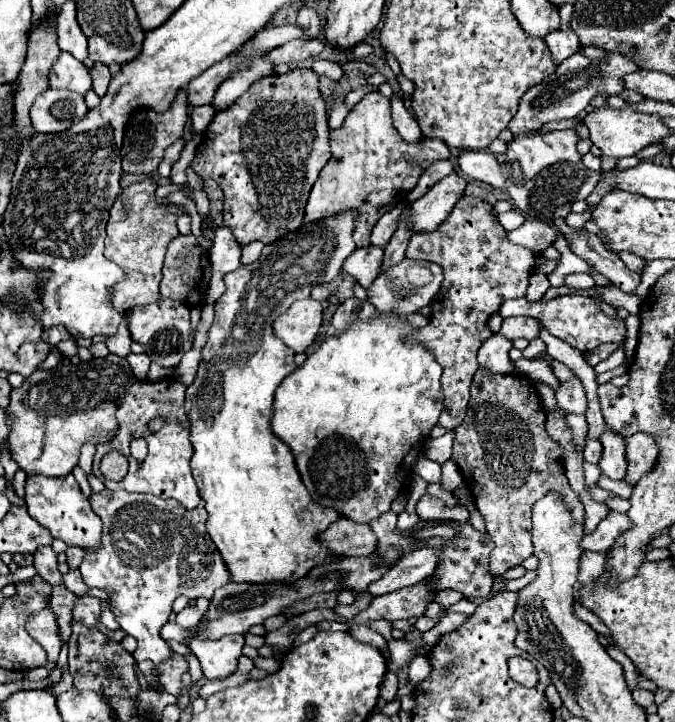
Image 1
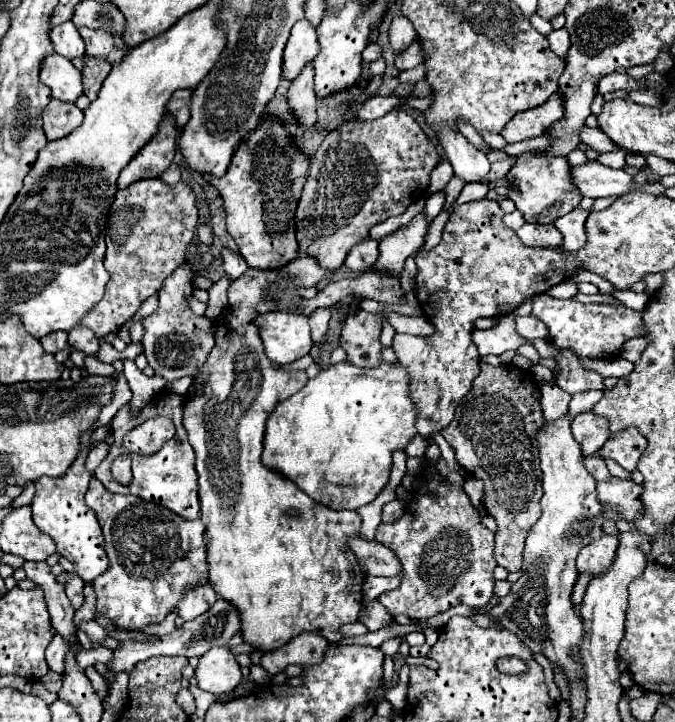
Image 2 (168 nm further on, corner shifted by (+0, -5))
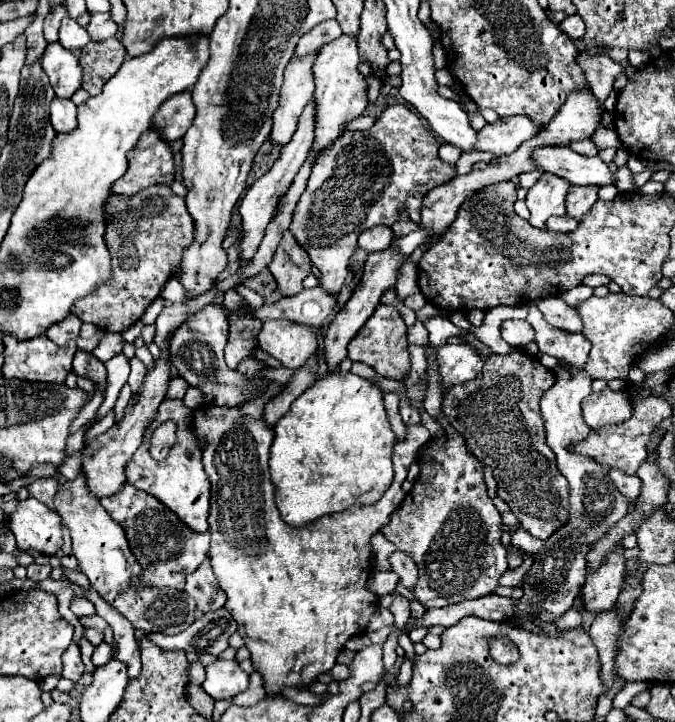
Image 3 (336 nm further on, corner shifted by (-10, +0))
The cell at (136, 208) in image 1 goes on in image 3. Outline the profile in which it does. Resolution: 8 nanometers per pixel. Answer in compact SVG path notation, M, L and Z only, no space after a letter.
M152 184L134 196L110 194L110 200L106 204L106 244L112 256L114 276L110 278L110 282L98 286L98 292L94 292L94 296L74 302L72 314L76 314L82 322L98 326L104 332L122 334L124 330L128 330L134 322L140 320L144 310L158 298L164 284L172 276L172 268L180 266L182 252L194 242L194 230L196 226L186 210L186 200L174 194L172 188L166 184Z

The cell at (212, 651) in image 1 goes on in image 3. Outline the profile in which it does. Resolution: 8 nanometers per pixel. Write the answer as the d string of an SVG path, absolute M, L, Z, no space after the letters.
M214 660L206 666L206 680L202 688L212 698L232 698L248 688L248 674L236 660Z

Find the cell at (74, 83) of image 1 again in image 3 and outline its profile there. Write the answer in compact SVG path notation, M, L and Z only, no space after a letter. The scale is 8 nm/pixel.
M60 42L48 44L40 62L58 98L72 98L72 94L82 88L82 66L70 50L60 46Z

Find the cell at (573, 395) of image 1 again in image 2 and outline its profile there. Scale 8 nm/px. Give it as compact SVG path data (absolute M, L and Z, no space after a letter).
M560 349L556 363L560 367L560 377L556 377L556 385L566 393L574 395L580 391L605 389L604 379L596 371L584 369L572 349Z

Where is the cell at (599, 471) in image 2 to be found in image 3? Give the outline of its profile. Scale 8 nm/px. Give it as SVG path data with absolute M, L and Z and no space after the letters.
M610 468L610 470L608 470L608 476L612 478L612 482L616 484L616 488L618 488L626 498L636 498L636 496L640 494L642 482L640 482L640 478L638 478L636 474L634 474L634 476L628 476L628 474L624 474L622 470Z

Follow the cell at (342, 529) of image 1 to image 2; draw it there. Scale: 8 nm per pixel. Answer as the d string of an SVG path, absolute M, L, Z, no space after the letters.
M352 537L348 545L366 573L382 575L382 577L396 577L402 573L400 561L388 547L376 541L364 541L362 537Z

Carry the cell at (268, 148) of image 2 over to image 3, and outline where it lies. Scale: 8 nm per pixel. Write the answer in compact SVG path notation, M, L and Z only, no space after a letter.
M290 230L282 232L282 240L276 246L268 270L276 278L278 288L284 296L298 294L298 290L302 290L302 280L310 274L312 262Z

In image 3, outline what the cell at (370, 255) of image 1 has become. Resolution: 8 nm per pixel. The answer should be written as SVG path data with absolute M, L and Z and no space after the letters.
M374 226L358 238L358 246L364 252L372 254L378 250L386 250L386 246L390 246L392 240L394 240L394 232L388 226Z

